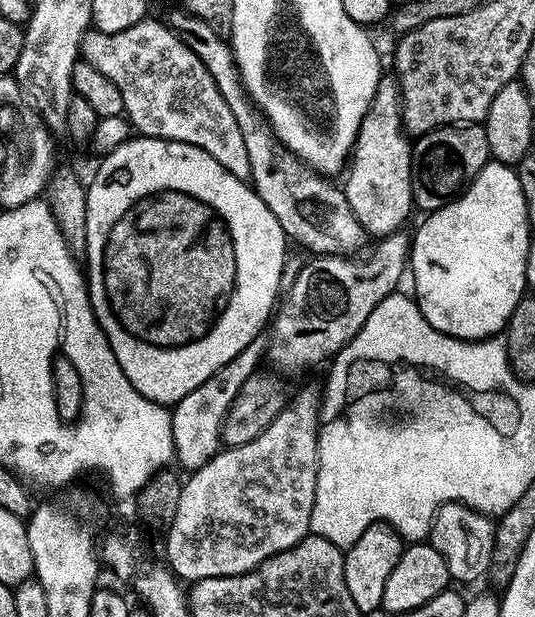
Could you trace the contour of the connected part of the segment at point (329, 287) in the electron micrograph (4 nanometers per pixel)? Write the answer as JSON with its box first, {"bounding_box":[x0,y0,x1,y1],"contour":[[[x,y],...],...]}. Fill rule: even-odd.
{"bounding_box":[266,231,410,374],"contour":[[[404,231],[388,234],[377,240],[376,246],[365,248],[355,255],[316,255],[305,265],[301,264],[296,270],[294,283],[287,286],[286,294],[275,310],[270,323],[270,333],[266,341],[266,361],[277,374],[300,373],[307,365],[316,365],[319,361],[327,362],[336,356],[344,346],[358,335],[358,331],[370,319],[370,311],[382,299],[397,292],[400,276],[405,276],[410,265],[410,237]]]}

